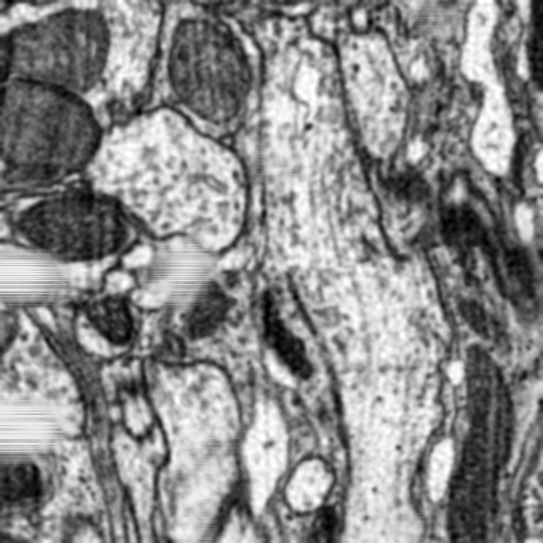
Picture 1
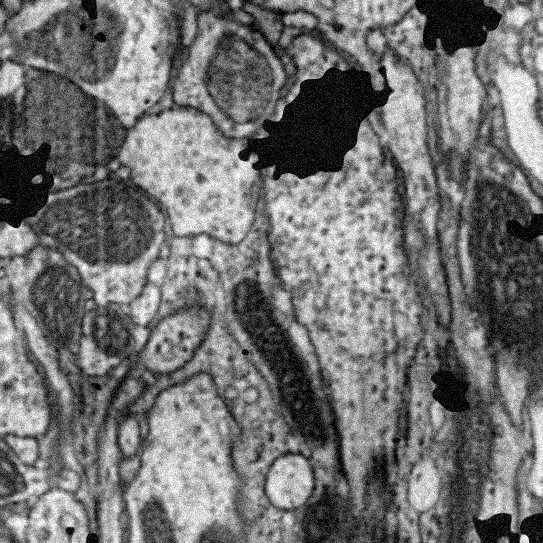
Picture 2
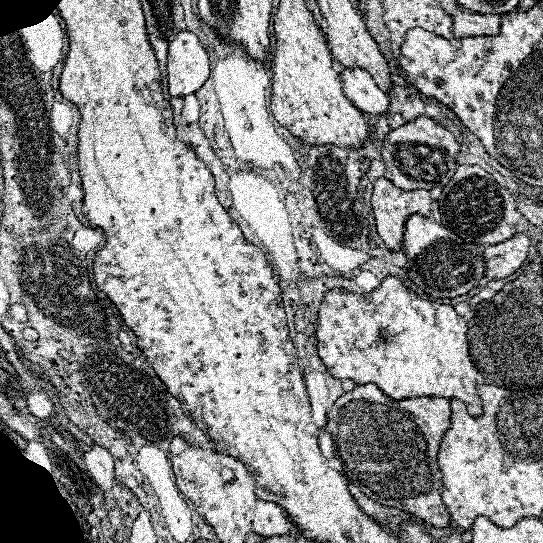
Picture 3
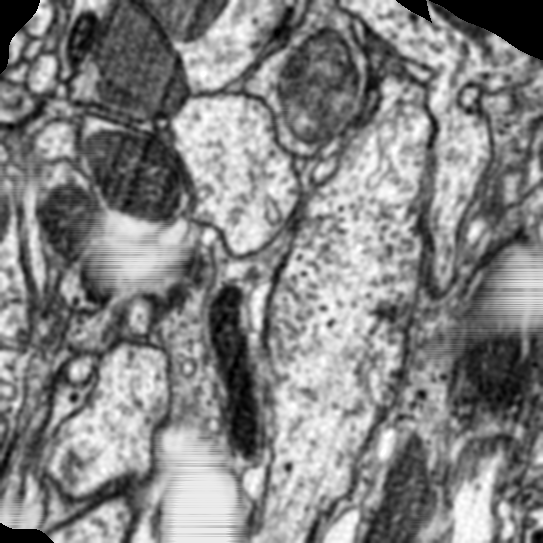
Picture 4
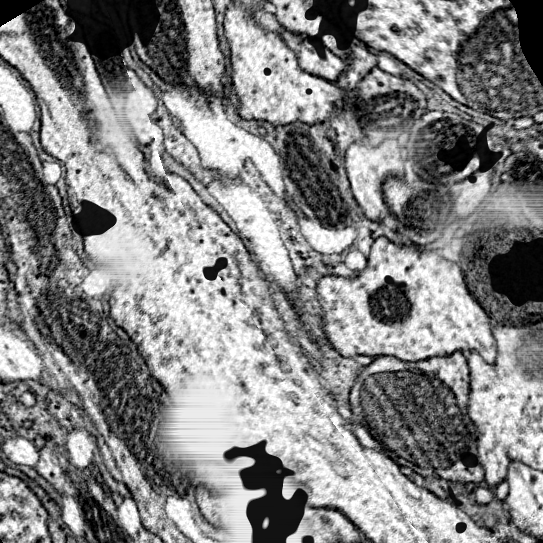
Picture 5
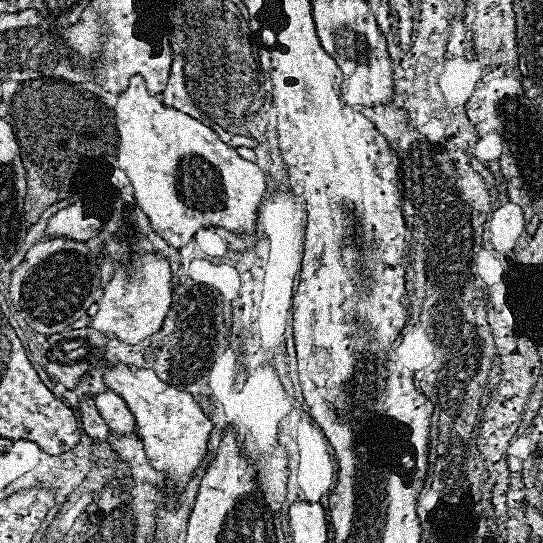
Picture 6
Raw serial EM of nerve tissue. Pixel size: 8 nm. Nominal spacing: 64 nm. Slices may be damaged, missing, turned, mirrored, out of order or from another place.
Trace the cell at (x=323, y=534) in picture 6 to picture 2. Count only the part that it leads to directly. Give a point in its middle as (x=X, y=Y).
(x=290, y=482)

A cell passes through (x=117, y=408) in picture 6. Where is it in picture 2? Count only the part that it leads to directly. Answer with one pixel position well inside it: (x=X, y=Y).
(x=129, y=433)

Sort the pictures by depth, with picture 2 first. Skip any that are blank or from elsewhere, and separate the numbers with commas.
2, 4, 1, 3, 5, 6

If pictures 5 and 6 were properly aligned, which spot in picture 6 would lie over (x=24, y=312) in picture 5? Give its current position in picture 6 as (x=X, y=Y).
(x=494, y=365)

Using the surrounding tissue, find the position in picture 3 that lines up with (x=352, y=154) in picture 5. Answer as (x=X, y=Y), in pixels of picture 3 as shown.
(x=384, y=189)

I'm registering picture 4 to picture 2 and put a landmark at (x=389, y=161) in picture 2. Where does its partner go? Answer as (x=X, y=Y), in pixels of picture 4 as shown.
(x=422, y=231)

